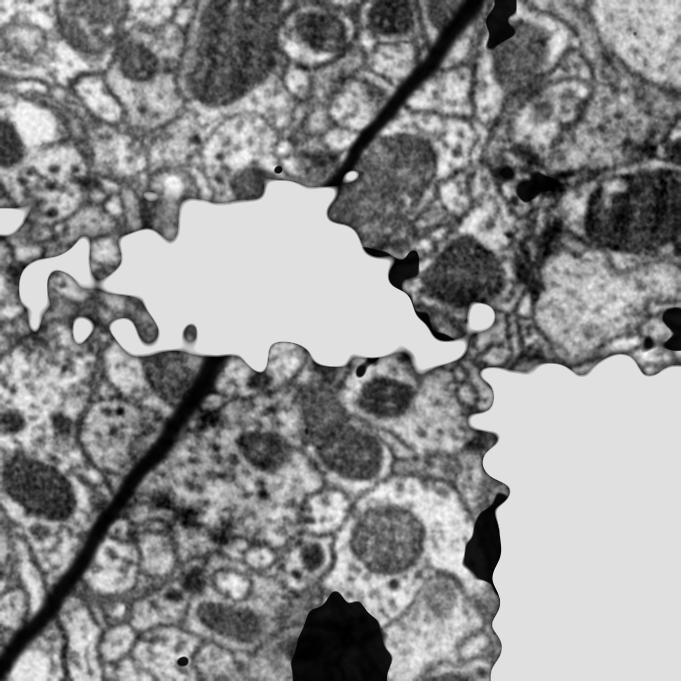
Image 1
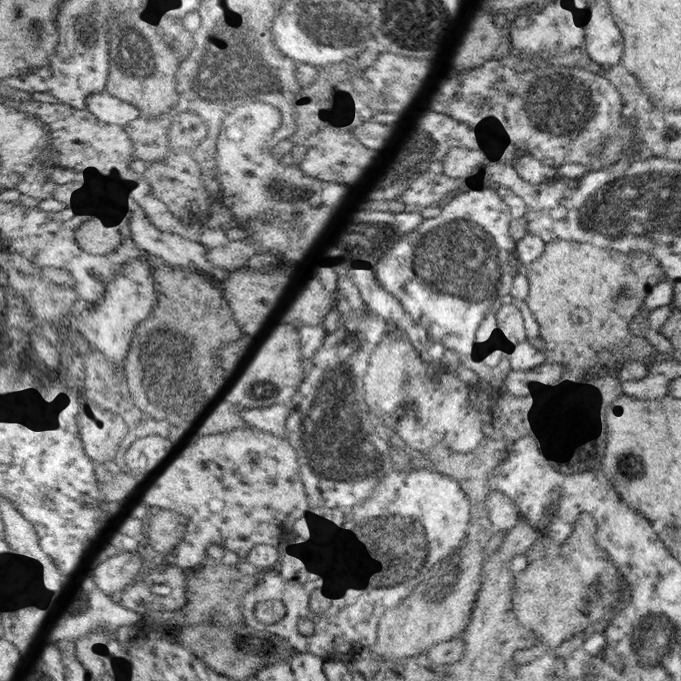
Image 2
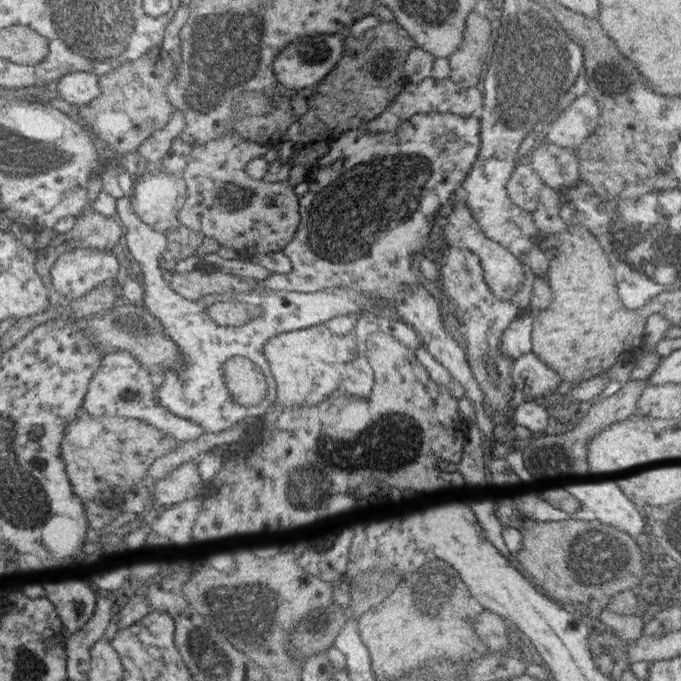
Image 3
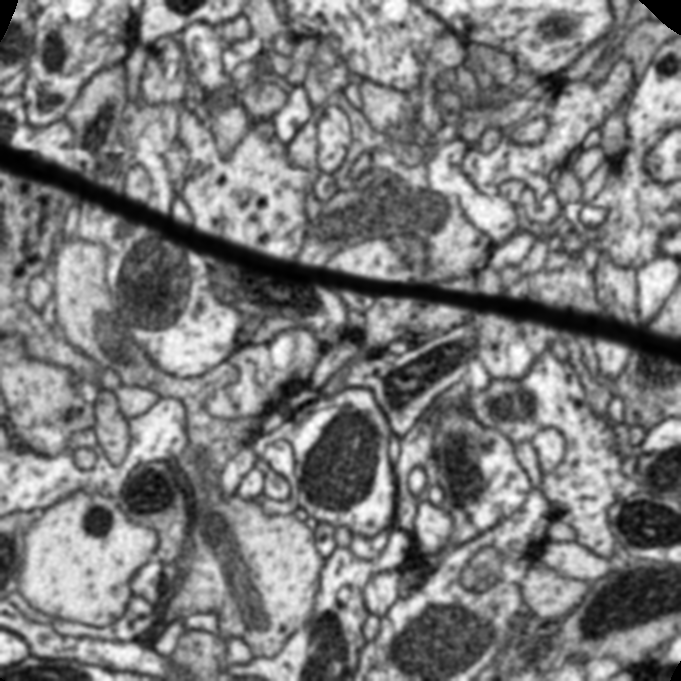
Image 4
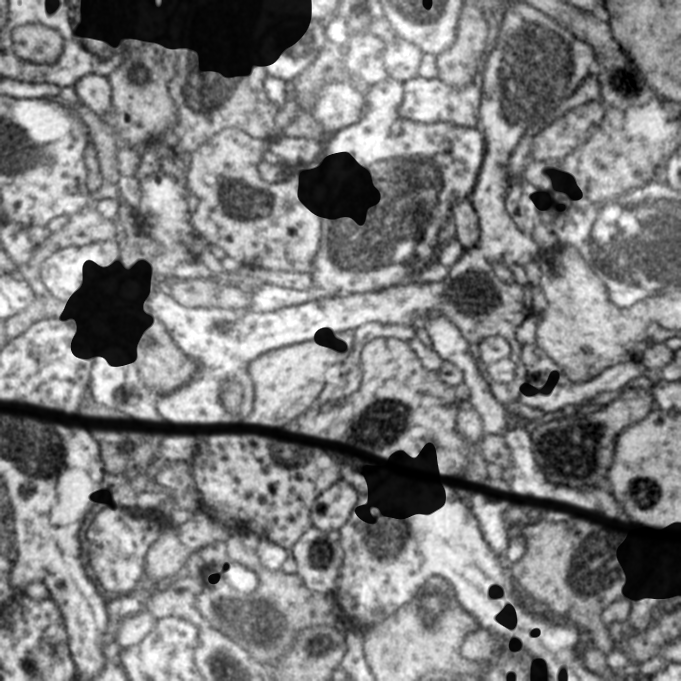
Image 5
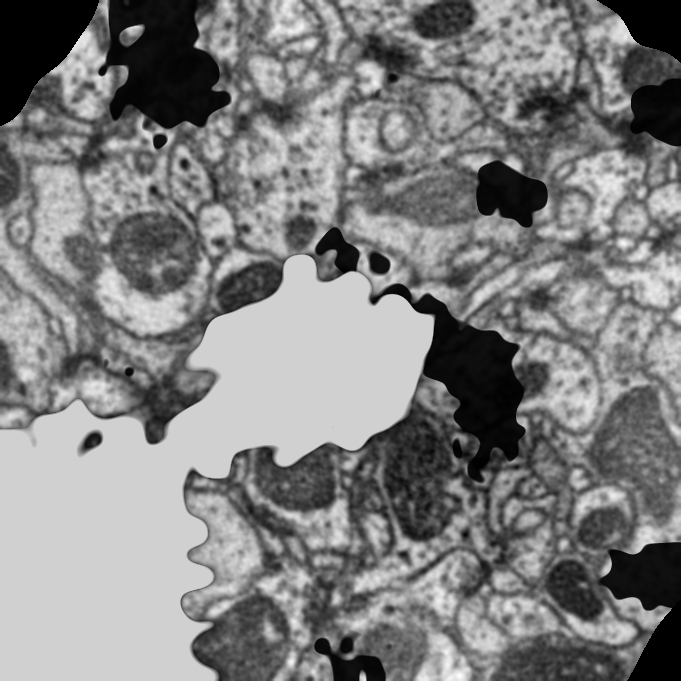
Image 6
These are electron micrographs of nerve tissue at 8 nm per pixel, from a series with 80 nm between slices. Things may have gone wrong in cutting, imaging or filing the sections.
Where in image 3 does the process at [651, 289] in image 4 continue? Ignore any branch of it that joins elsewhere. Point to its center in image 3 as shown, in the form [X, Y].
[79, 89]

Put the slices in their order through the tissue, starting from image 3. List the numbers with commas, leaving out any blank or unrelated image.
3, 5, 1, 6, 2, 4

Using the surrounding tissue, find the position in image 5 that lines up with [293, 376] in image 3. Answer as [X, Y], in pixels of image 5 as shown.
[279, 389]

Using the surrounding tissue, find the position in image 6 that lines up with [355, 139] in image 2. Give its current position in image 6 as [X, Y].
[513, 471]

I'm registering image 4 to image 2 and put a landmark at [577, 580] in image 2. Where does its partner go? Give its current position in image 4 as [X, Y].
[43, 427]

